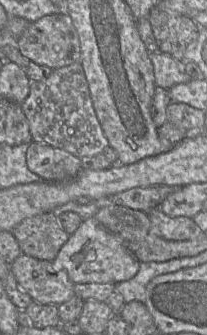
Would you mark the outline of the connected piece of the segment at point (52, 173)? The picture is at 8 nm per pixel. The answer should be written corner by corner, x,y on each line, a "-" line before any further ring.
36,141
29,144
26,163
31,172
48,182
69,180
83,170
80,158
63,149

